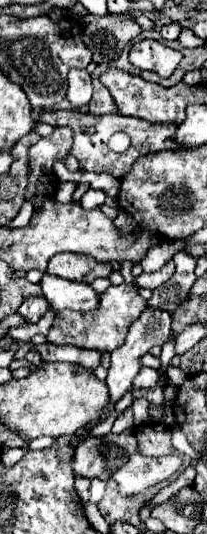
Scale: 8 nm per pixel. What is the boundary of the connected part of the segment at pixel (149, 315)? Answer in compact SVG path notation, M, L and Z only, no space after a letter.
M145 310L135 322L131 322L123 346L119 346L117 350L111 352L111 368L109 368L109 376L107 376L107 388L109 388L111 404L121 400L129 392L133 378L141 370L141 358L153 346L163 344L169 338L171 338L171 312L165 312L165 310Z

